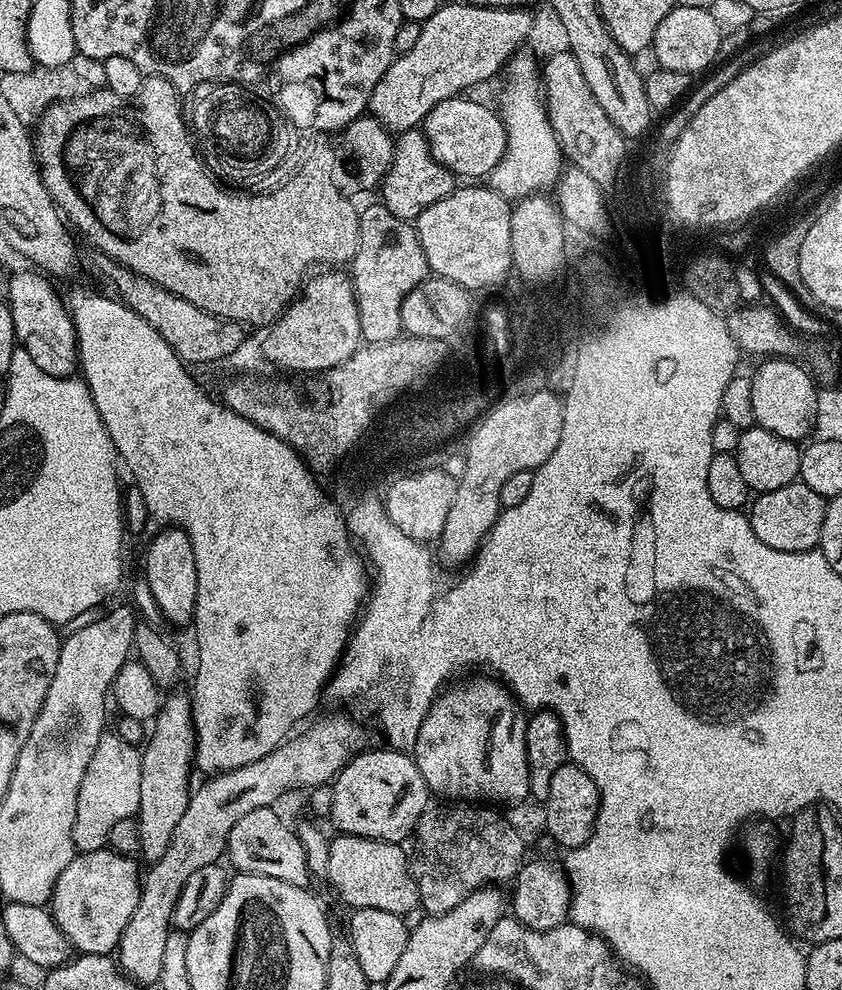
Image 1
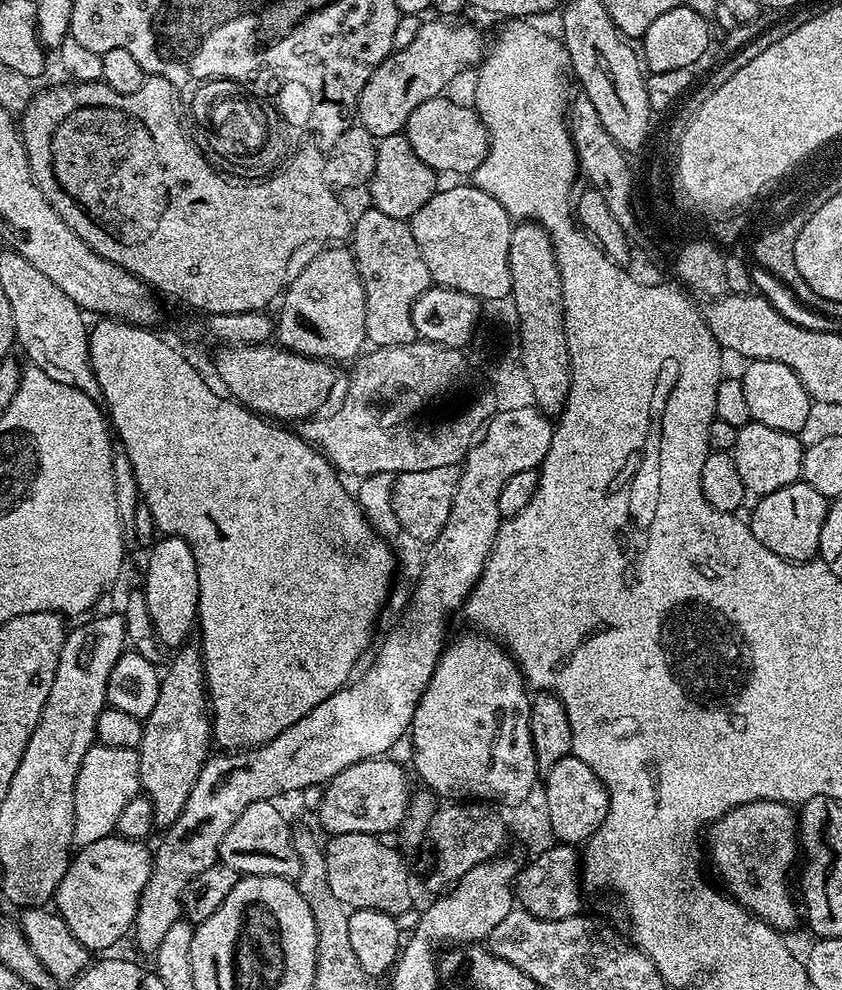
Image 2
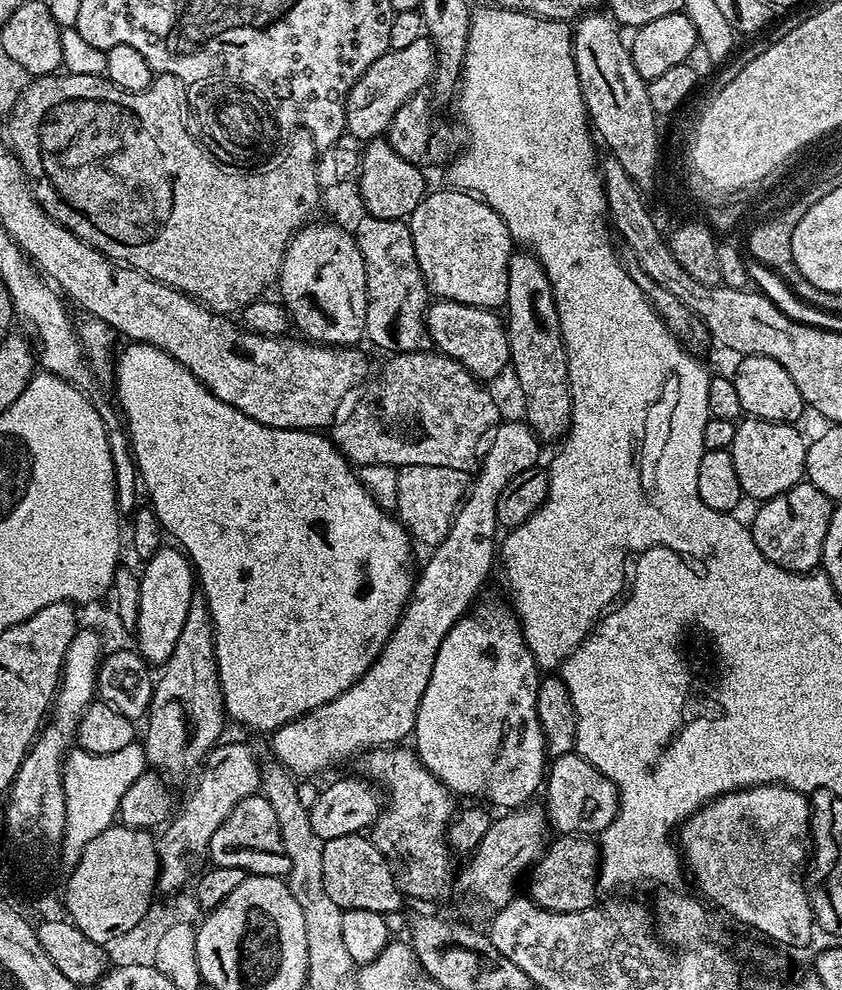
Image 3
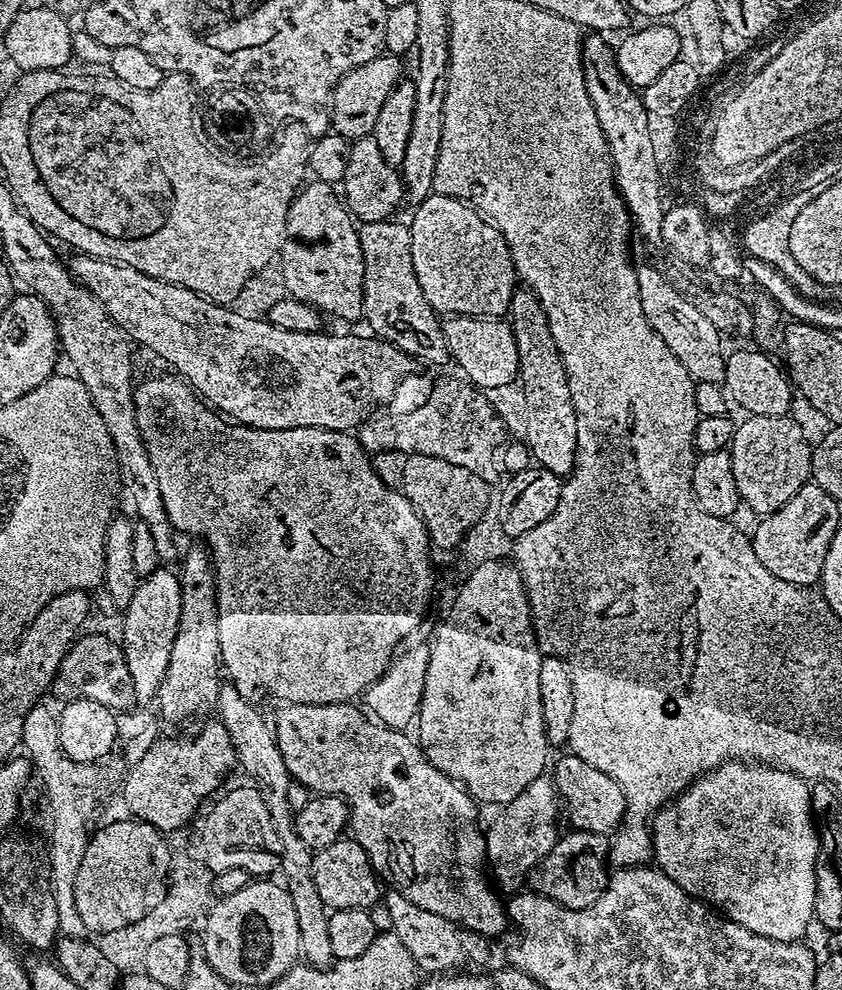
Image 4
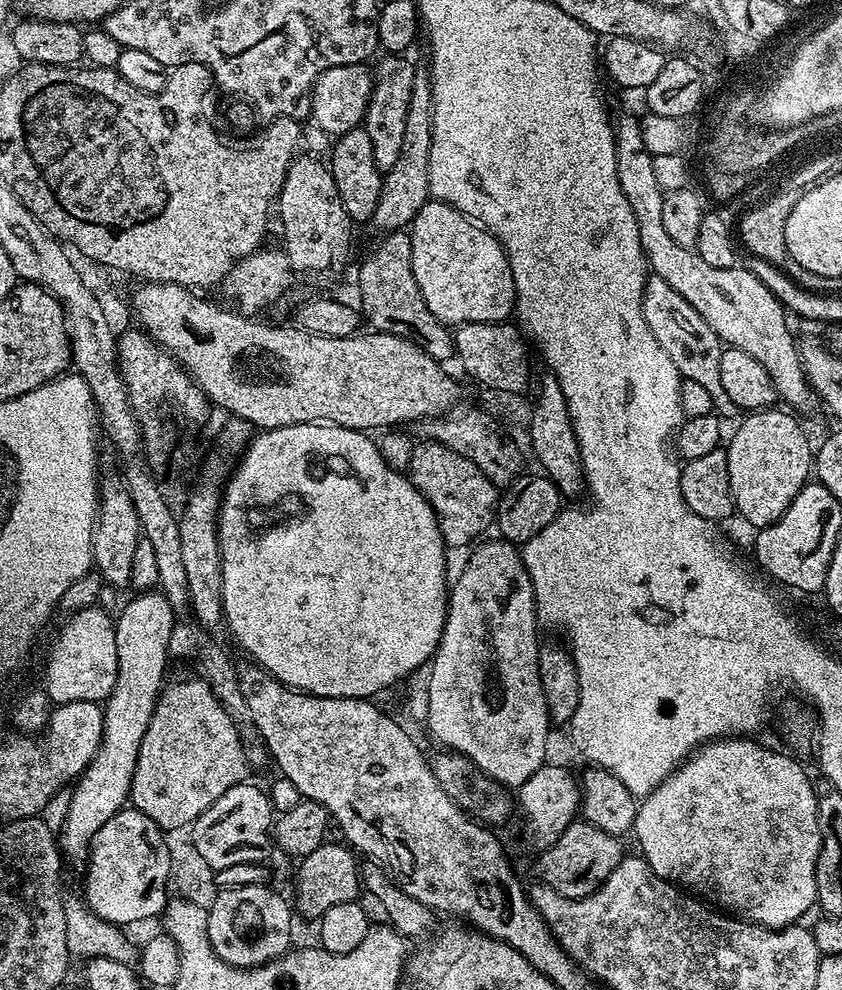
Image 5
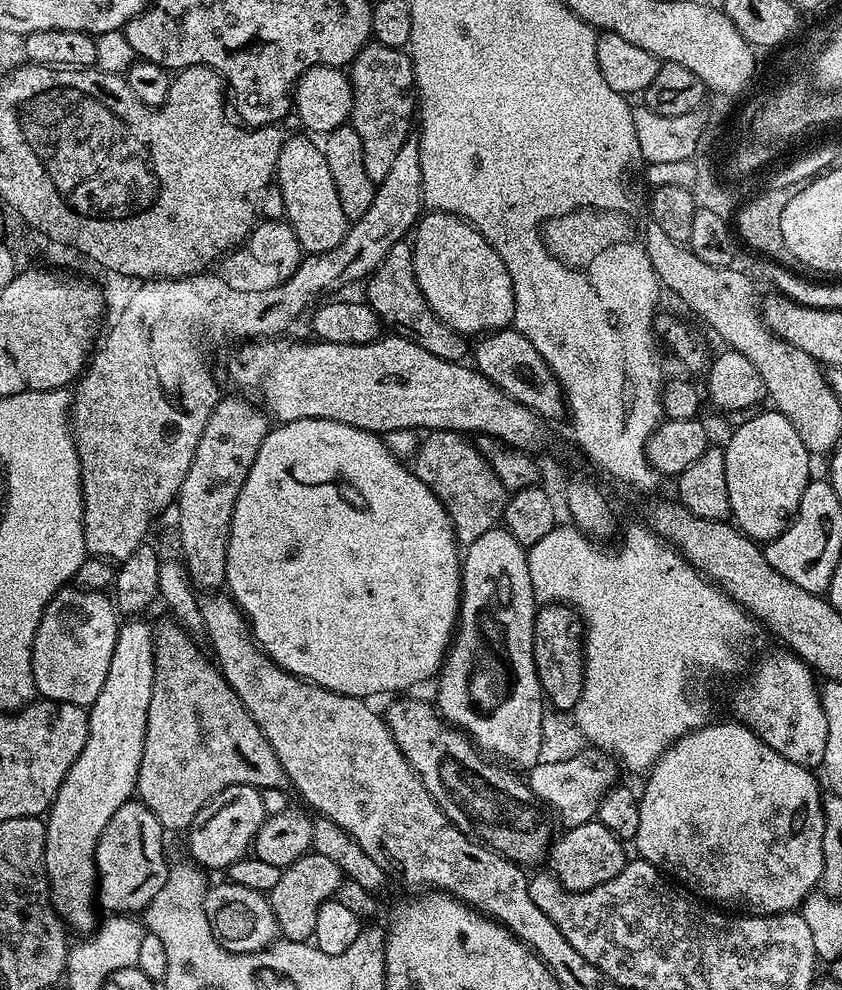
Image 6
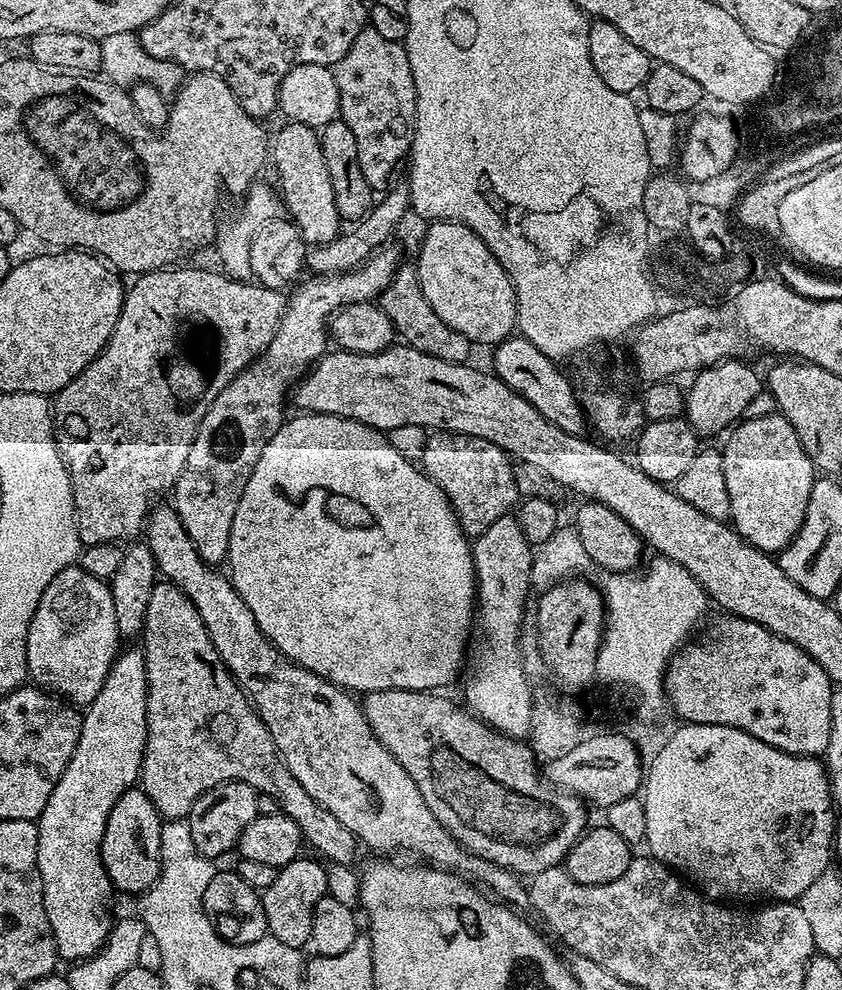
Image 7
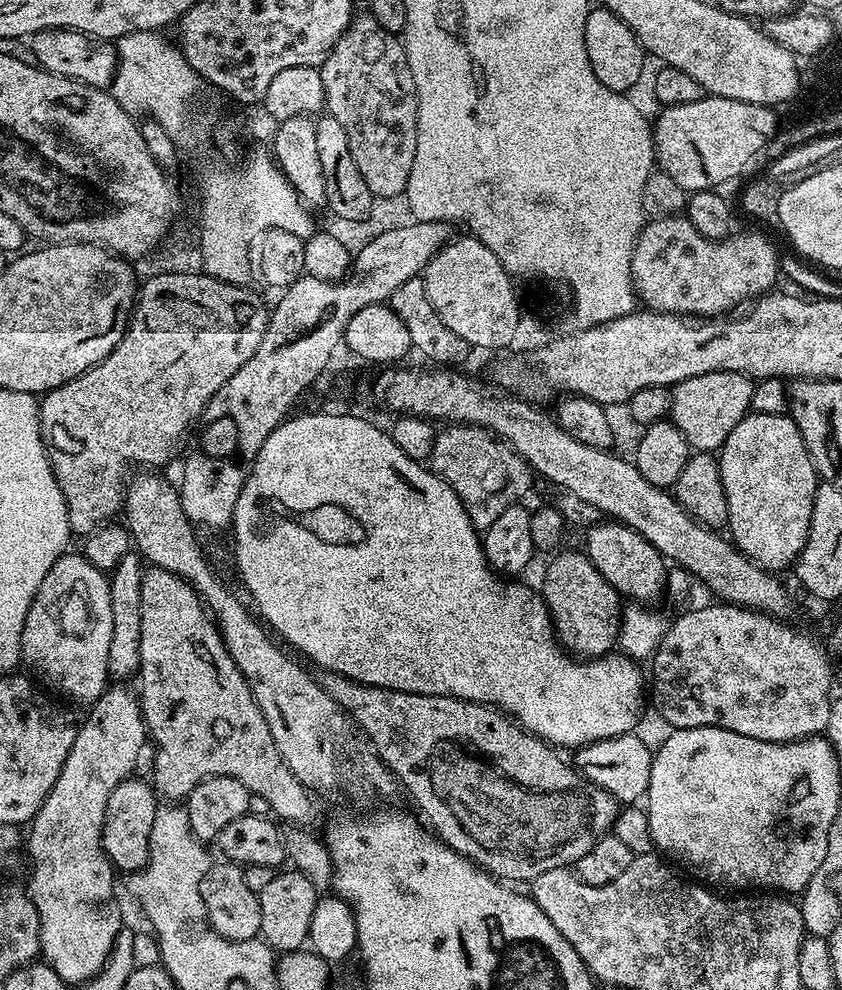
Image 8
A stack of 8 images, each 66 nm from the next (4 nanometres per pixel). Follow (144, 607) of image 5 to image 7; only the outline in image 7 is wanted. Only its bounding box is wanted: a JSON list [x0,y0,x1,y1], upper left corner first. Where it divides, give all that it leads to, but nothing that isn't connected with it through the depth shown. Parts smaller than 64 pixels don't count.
[36,647,148,962]

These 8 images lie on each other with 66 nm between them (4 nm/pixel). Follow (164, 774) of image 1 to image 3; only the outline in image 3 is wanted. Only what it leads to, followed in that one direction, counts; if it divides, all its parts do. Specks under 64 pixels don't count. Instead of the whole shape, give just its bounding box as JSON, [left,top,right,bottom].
[142,595,226,776]

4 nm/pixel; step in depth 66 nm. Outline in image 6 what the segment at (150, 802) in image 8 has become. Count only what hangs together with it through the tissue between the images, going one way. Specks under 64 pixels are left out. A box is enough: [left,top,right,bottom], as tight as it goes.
[96,799,170,914]

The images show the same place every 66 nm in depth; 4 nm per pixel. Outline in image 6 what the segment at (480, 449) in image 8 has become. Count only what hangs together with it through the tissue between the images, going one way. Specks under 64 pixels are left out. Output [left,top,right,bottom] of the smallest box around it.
[414,431,509,546]

